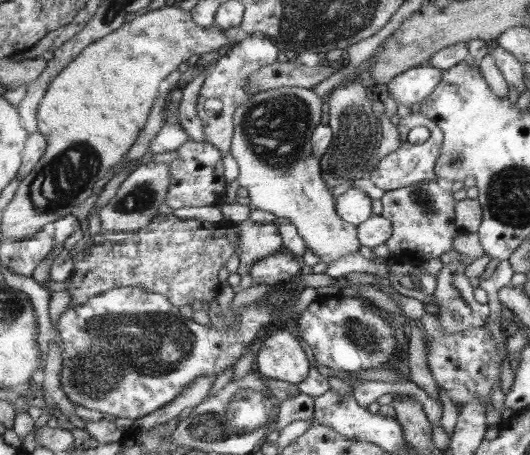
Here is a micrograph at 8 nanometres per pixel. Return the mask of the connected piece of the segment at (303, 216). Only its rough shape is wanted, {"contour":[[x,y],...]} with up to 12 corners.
{"contour":[[285,87],[233,115],[251,208],[291,222],[329,262],[359,227],[313,156],[321,99]]}

